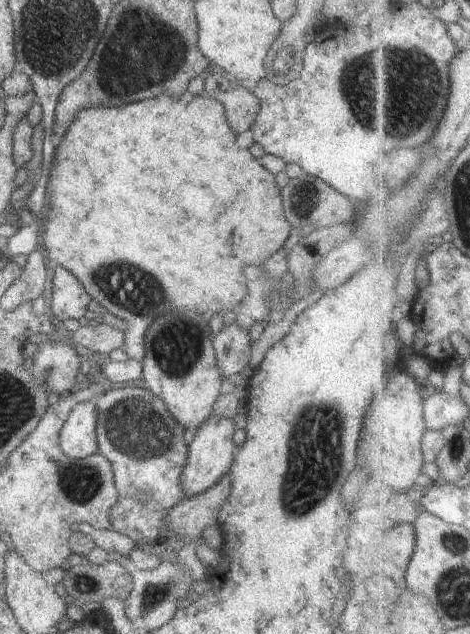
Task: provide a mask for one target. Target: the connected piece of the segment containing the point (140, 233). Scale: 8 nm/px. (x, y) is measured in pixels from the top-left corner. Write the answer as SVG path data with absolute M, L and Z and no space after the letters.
M201 94L189 96L189 103L183 103L181 99L169 99L169 95L141 101L135 105L123 105L121 107L89 107L81 109L71 125L66 129L65 135L56 141L55 158L50 168L47 180L47 190L50 199L45 200L41 220L41 242L46 247L51 263L64 267L77 281L81 283L85 293L103 305L111 315L119 317L127 323L127 331L124 333L123 351L128 359L143 361L145 355L145 333L151 327L151 323L157 317L163 317L167 313L173 313L181 309L193 309L201 313L201 317L211 319L215 313L221 311L236 310L238 305L247 297L247 285L243 269L251 265L259 265L265 259L269 259L273 253L277 253L291 227L287 219L283 217L281 207L281 193L277 189L275 177L253 159L253 155L247 149L239 149L235 145L237 134L230 128L225 117L225 109L221 103L211 97Z

